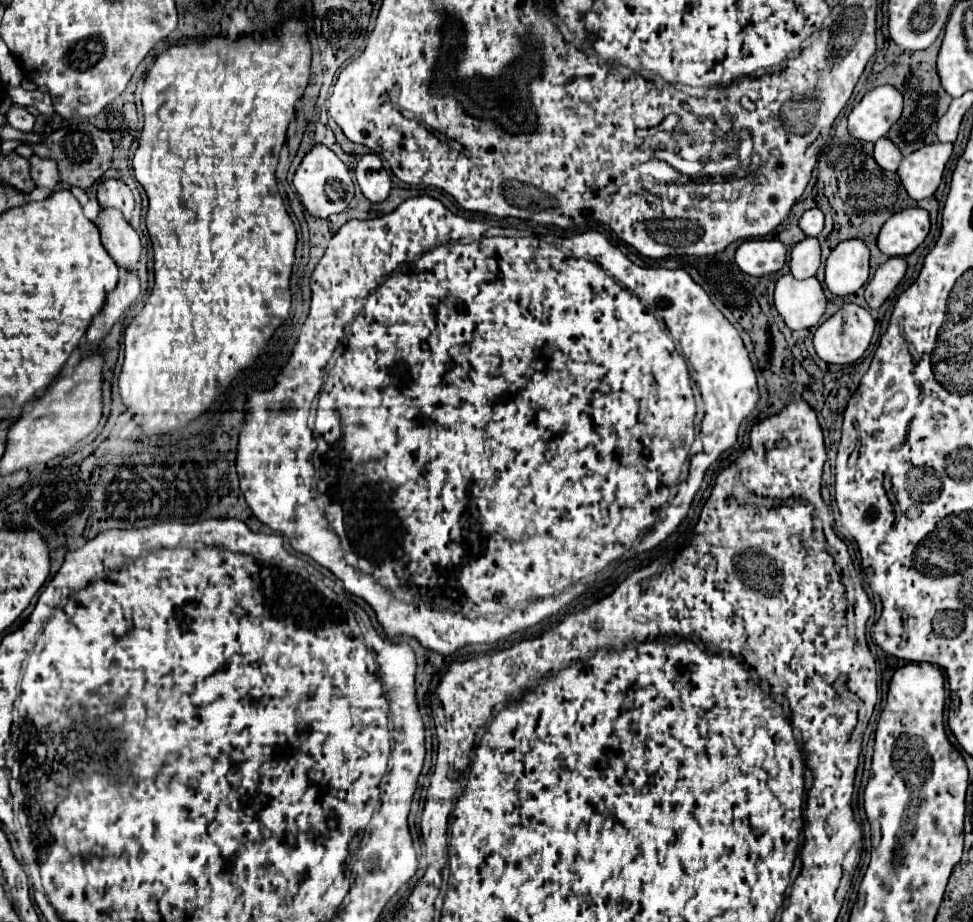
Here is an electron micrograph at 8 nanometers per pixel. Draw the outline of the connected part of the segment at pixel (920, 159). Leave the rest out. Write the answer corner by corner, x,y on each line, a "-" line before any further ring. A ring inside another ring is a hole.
932,143
906,155
898,167
898,175
906,191
914,199
930,197
942,181
942,173
950,155
950,143

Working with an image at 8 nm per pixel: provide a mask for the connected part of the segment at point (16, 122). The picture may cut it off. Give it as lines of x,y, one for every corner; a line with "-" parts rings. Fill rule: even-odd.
12,105
12,109
8,111
6,119
8,119
8,123
10,123
14,129
20,129
20,131
24,131
24,133
32,131
32,127
34,127
34,115
30,115
30,113
28,113
24,107
20,107
20,105

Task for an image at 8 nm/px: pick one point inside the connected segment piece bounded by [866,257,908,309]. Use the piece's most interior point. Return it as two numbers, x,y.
888,275

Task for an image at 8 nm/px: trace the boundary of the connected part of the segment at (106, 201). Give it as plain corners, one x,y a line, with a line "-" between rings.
104,179
98,187
98,203
100,207
112,207
122,211
124,219
130,221
134,211
132,191
120,179

